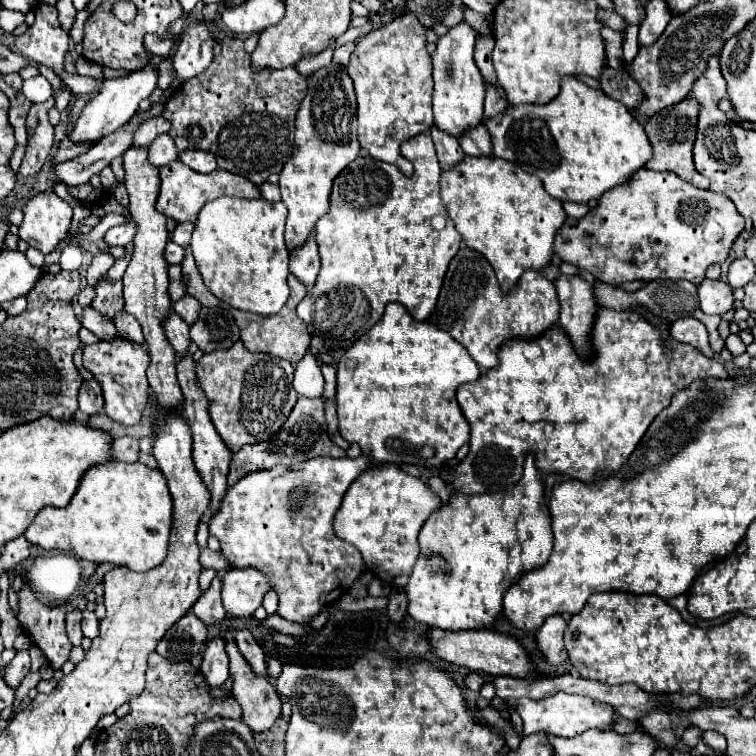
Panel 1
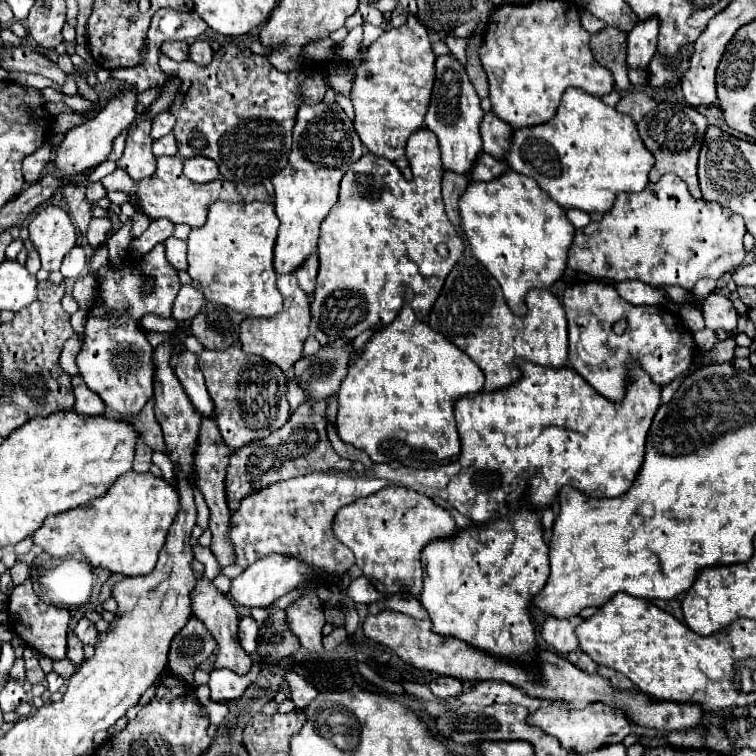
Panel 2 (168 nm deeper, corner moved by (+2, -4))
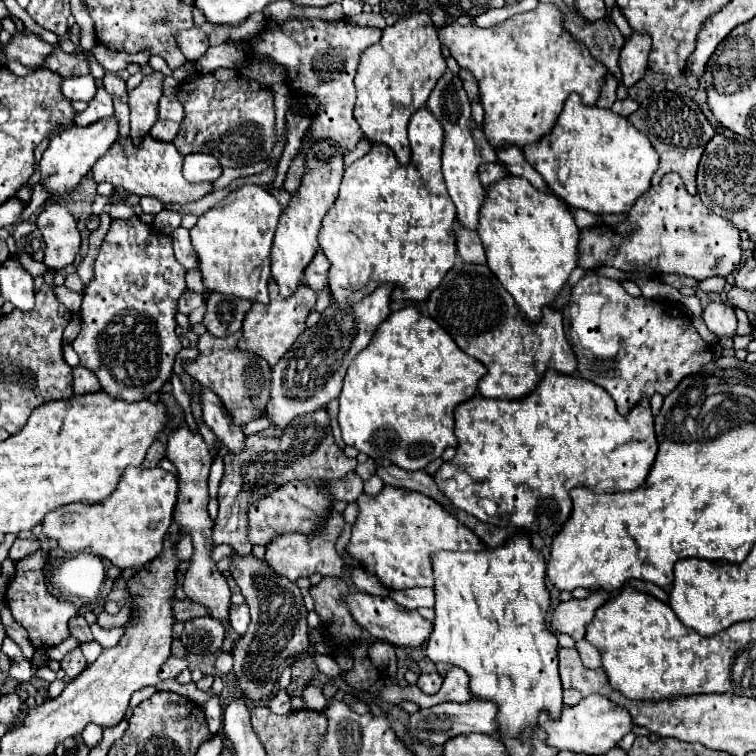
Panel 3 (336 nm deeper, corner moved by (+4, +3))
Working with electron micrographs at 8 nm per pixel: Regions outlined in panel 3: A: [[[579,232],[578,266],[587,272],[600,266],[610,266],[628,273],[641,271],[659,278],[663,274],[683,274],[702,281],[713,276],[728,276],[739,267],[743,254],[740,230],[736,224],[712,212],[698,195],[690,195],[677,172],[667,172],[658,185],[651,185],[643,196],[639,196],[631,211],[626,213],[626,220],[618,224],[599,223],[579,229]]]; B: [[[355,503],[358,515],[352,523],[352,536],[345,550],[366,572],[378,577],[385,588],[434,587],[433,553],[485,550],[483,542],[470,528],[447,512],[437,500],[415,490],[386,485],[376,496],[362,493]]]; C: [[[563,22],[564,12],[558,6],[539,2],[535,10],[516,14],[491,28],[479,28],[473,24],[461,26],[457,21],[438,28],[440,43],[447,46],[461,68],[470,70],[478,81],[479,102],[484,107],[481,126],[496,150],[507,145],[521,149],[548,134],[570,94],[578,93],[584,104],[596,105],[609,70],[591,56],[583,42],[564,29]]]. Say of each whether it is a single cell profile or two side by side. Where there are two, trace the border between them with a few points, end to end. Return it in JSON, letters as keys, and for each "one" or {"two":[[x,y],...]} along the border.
{"A":"one","B":"one","C":"one"}

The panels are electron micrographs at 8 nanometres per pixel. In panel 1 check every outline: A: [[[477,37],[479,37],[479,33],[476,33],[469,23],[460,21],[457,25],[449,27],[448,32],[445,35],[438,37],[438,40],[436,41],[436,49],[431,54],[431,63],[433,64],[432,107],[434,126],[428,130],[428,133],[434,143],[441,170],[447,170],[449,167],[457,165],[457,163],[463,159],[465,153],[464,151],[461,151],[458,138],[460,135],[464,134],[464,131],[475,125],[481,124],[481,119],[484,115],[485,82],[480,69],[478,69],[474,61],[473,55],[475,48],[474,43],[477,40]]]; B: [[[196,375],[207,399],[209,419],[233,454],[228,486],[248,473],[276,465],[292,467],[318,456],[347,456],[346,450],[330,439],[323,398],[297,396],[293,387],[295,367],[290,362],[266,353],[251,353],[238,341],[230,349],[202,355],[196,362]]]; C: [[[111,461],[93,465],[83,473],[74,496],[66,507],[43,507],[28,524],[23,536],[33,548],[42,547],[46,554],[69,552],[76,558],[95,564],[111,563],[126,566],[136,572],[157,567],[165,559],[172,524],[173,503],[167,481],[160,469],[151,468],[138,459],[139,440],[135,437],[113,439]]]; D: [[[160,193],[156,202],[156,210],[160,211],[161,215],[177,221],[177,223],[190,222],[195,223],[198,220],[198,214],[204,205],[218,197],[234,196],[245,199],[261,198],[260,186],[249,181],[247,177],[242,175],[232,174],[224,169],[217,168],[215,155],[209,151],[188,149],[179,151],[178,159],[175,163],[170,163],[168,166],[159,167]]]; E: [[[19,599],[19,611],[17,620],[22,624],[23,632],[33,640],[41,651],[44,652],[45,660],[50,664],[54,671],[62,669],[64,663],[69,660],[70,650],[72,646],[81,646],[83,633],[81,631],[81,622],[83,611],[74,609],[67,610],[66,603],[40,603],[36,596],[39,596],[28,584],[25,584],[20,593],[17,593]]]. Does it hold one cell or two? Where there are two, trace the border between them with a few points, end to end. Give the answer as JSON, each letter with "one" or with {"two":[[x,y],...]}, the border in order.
{"A":{"two":[[434,125],[446,131],[457,138]]},"B":{"two":[[298,397],[283,425],[271,437],[254,444],[247,444],[233,454]]},"C":{"two":[[111,460],[125,462],[138,461]]},"D":{"two":[[177,161],[200,173],[207,173],[216,168]]},"E":{"two":[[67,611],[64,618],[64,628],[69,641],[73,645]]}}

